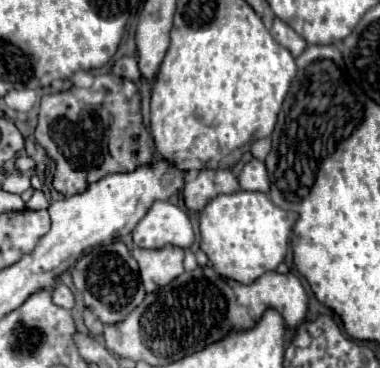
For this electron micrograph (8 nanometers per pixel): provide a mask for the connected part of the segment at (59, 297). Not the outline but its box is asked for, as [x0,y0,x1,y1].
[52,284,74,310]

